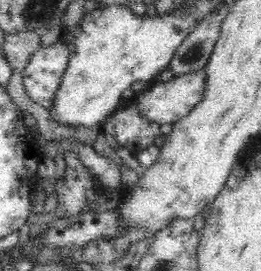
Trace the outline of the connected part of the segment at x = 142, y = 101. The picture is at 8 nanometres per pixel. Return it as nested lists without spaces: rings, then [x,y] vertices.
[[[207,68],[176,76],[165,84],[154,84],[136,99],[145,116],[162,124],[178,123],[204,100],[209,84]]]

